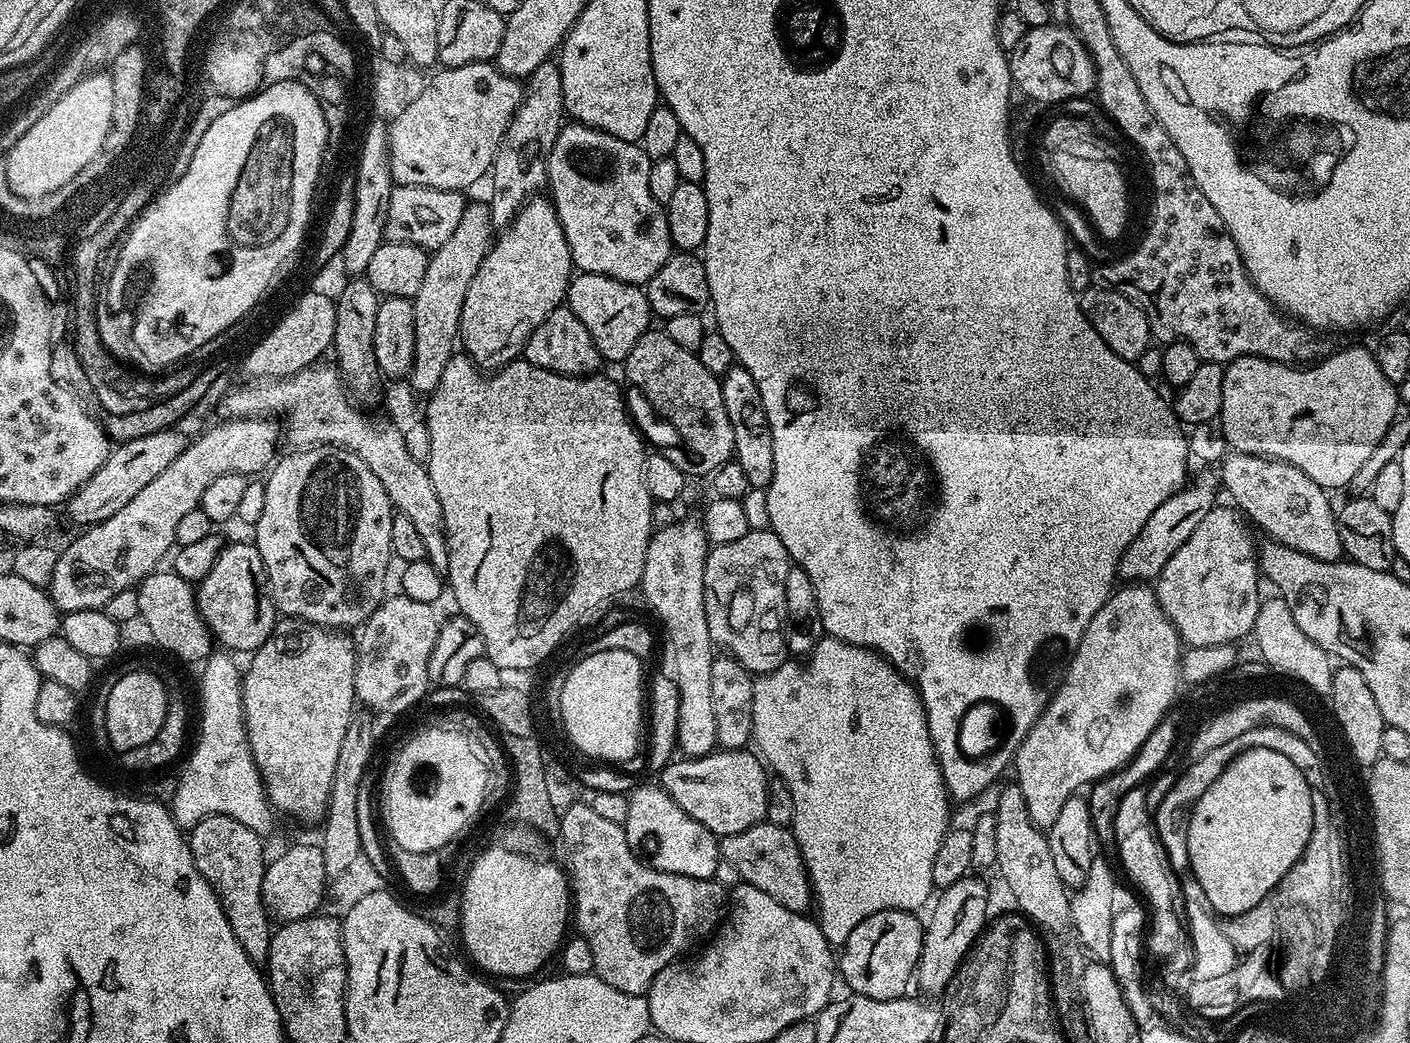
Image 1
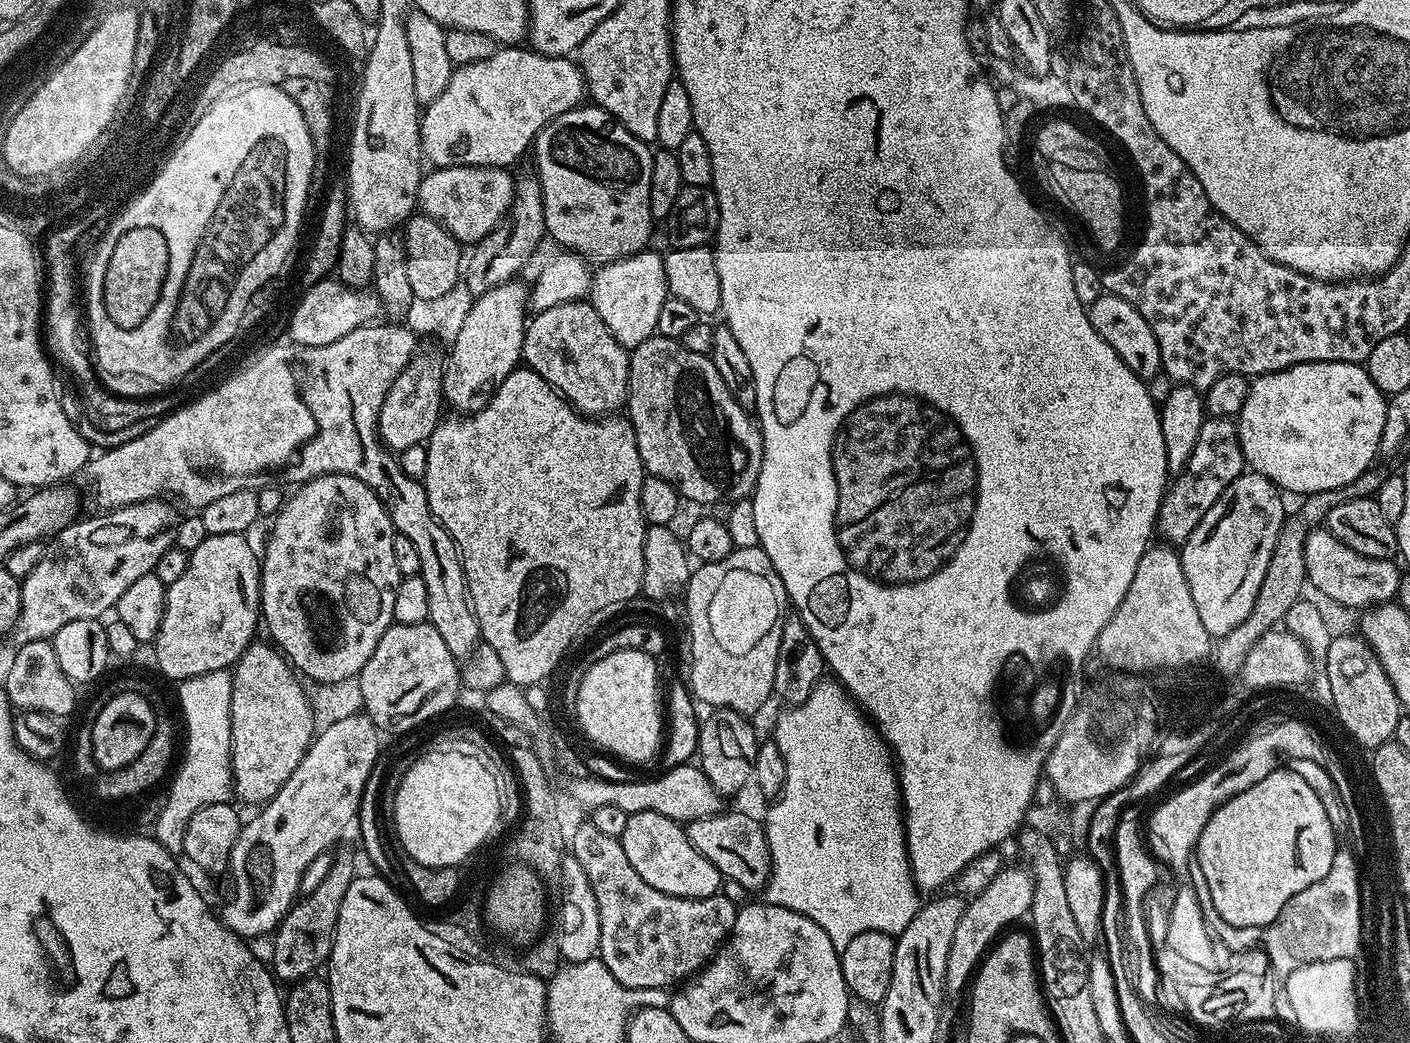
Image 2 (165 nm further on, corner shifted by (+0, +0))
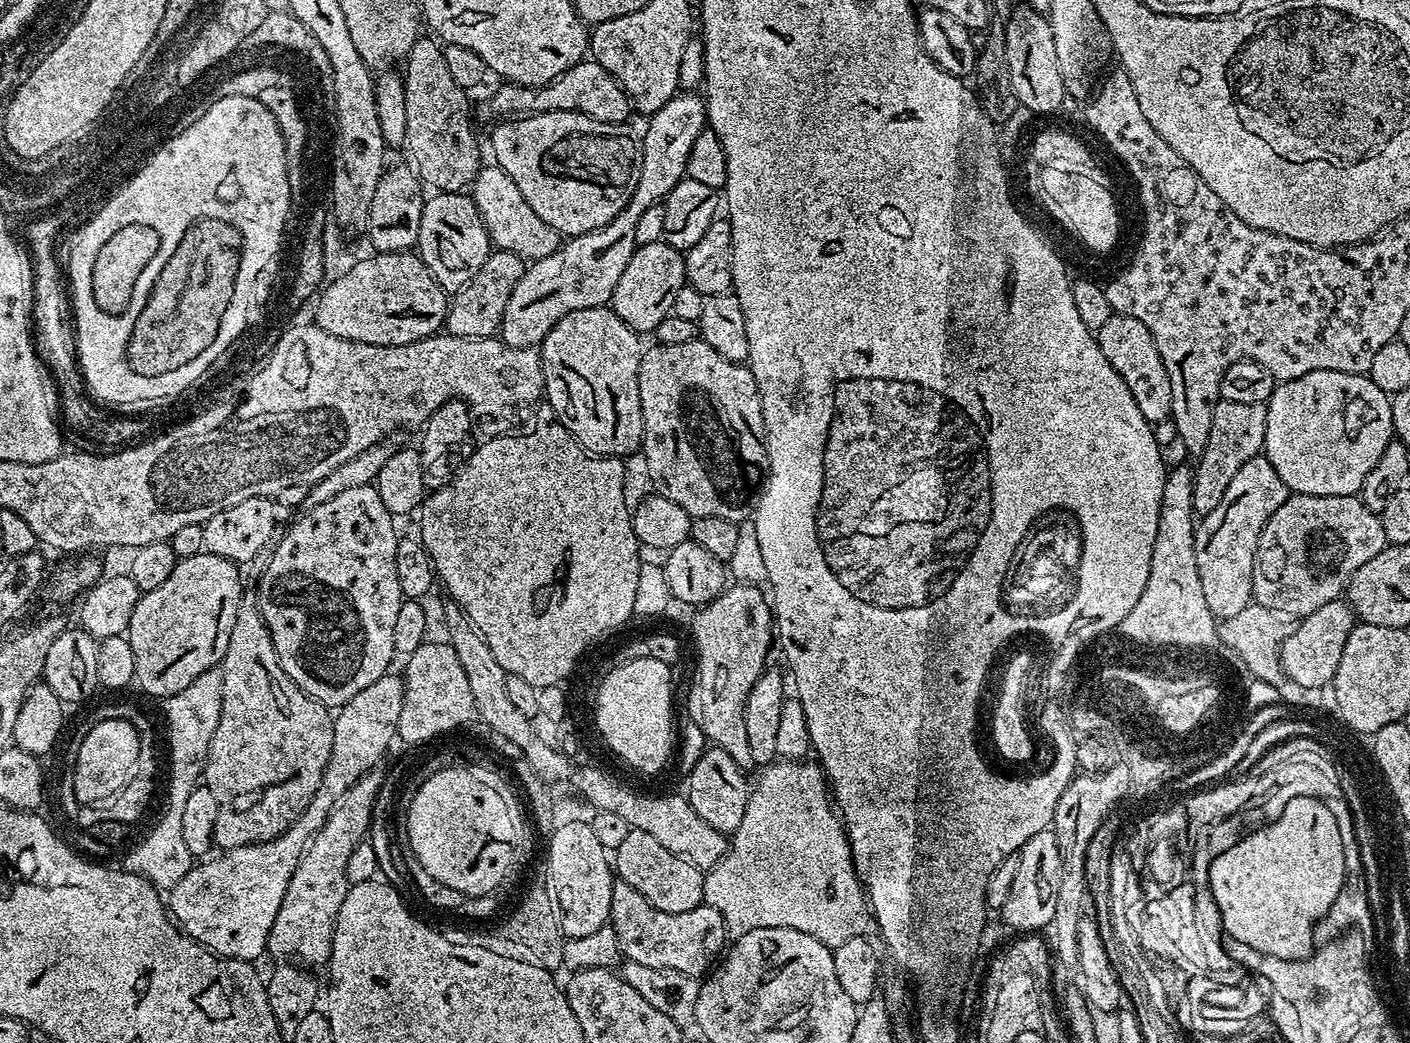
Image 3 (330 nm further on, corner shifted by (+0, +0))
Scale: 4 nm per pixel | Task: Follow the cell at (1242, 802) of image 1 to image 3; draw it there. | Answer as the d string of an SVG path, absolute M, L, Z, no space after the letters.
M1302 795L1288 797L1281 815L1256 829L1214 858L1209 868L1211 903L1220 911L1225 930L1245 949L1252 948L1264 956L1301 960L1313 951L1313 925L1331 910L1343 890L1345 864L1338 822L1323 799Z

